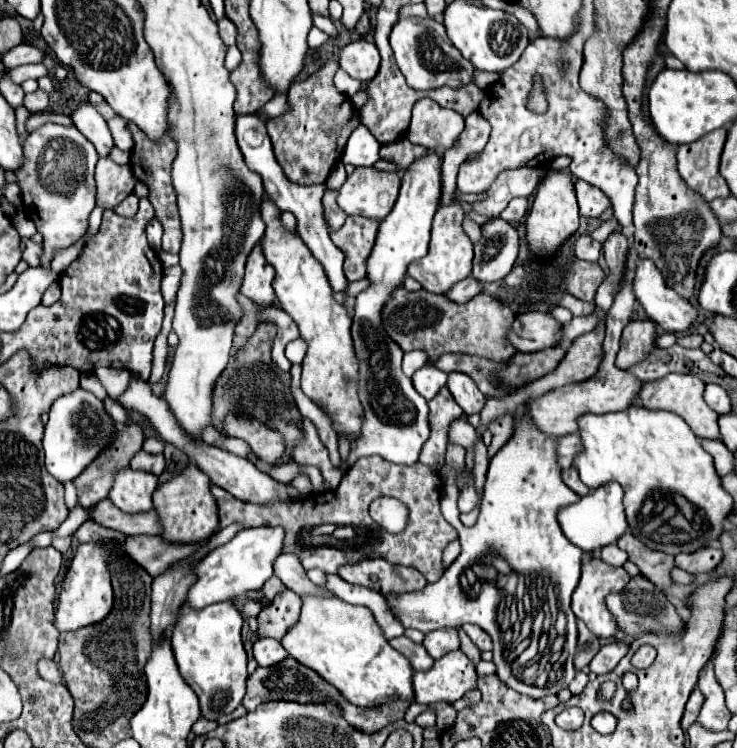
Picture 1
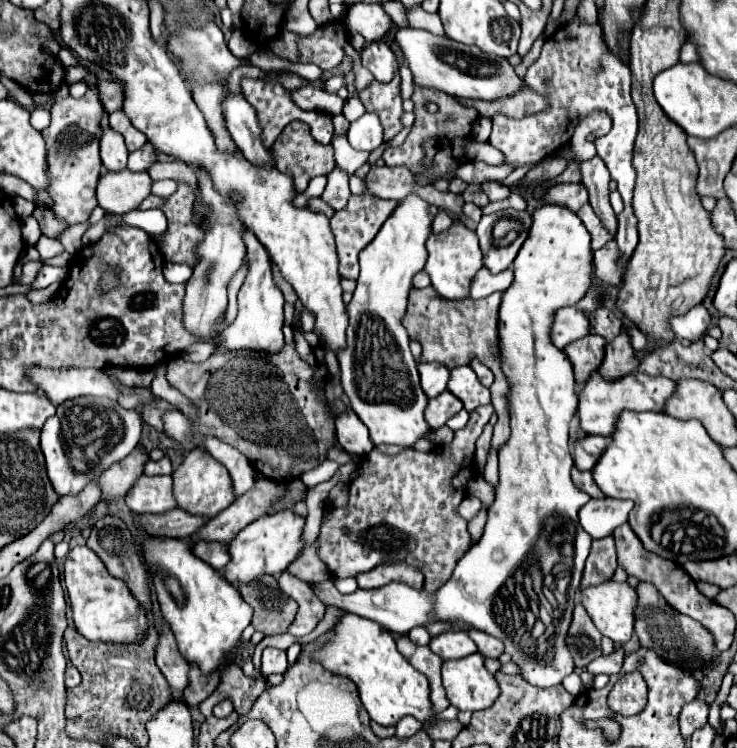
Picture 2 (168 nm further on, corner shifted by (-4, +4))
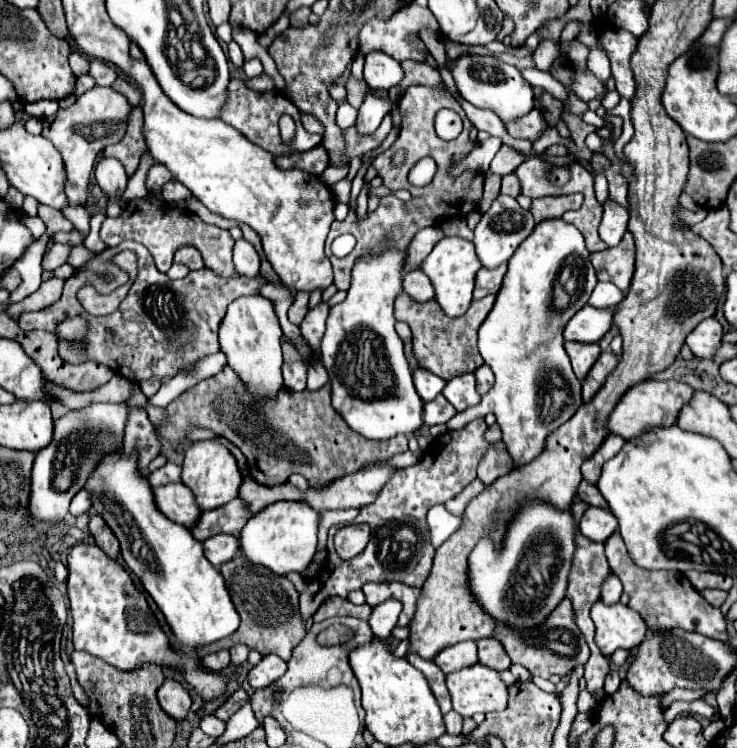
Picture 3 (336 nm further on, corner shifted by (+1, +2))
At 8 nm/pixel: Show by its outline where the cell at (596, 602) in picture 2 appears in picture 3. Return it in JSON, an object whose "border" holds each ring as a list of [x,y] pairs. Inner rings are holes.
{"border":[[[599,600],[591,608],[591,618],[595,622],[595,644],[605,658],[609,658],[617,648],[631,650],[645,640],[647,626],[629,606],[605,606]]]}

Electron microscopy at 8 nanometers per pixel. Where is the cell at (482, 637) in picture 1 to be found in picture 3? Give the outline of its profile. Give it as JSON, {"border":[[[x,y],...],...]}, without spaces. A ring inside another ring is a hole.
{"border":[[[481,638],[477,642],[477,646],[479,646],[479,662],[483,666],[489,666],[489,668],[499,670],[499,672],[509,670],[511,660],[499,642],[493,642],[493,638]]]}

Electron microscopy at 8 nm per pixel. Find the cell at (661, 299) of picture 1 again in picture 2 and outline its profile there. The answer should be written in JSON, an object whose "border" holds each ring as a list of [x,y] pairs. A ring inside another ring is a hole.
{"border":[[[702,304],[690,308],[682,316],[672,316],[670,318],[670,326],[672,326],[676,338],[680,338],[680,340],[688,338],[692,342],[698,340],[706,332],[708,324],[710,324],[710,314]]]}

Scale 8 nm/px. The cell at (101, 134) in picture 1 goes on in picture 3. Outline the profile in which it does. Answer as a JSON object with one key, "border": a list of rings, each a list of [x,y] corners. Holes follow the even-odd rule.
{"border":[[[103,158],[97,166],[95,166],[95,178],[99,188],[107,194],[107,196],[121,196],[125,192],[127,186],[127,174],[125,168],[119,160],[115,158]]]}

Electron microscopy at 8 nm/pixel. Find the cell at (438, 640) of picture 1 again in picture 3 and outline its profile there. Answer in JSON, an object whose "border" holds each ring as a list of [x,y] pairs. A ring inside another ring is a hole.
{"border":[[[471,640],[459,642],[459,644],[455,644],[455,646],[449,646],[449,648],[445,648],[443,652],[439,652],[437,658],[435,658],[435,664],[437,664],[445,674],[463,670],[463,668],[473,666],[473,664],[477,664],[477,662],[479,662],[479,658],[477,658],[477,646],[475,646],[475,642],[471,642]]]}

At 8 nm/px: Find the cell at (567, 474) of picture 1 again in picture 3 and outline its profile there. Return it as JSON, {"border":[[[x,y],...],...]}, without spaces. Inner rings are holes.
{"border":[[[583,480],[581,484],[579,484],[579,492],[577,492],[579,496],[581,496],[581,500],[583,502],[587,502],[589,506],[597,506],[597,508],[609,508],[607,506],[607,502],[605,502],[605,498],[601,496],[601,492],[597,490],[597,486],[593,486],[593,484],[589,484],[587,480]]]}

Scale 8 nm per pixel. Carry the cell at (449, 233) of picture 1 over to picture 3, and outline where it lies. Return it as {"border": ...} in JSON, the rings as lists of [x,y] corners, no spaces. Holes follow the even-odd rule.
{"border":[[[443,238],[437,242],[433,252],[425,258],[421,264],[421,270],[431,278],[435,292],[437,292],[437,302],[443,308],[443,312],[451,318],[457,318],[467,312],[473,300],[473,288],[475,288],[475,274],[481,268],[481,260],[475,254],[475,246],[469,240],[463,238]]]}

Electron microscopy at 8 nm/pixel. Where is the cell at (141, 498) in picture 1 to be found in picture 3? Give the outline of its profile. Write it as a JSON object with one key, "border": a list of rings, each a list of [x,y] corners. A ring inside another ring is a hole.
{"border":[[[165,484],[159,488],[153,488],[157,508],[173,522],[185,526],[185,528],[195,528],[201,508],[193,496],[193,492],[185,484]]]}

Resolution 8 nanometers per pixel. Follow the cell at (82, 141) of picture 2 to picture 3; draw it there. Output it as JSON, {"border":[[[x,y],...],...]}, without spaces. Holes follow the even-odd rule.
{"border":[[[95,86],[85,94],[81,94],[71,108],[59,110],[53,116],[53,120],[47,118],[43,122],[43,136],[53,142],[53,146],[61,152],[61,158],[65,162],[65,170],[67,170],[65,192],[71,206],[83,206],[87,202],[89,196],[87,184],[95,158],[105,146],[117,144],[125,136],[129,114],[131,114],[131,106],[123,94],[115,92],[113,88]]]}

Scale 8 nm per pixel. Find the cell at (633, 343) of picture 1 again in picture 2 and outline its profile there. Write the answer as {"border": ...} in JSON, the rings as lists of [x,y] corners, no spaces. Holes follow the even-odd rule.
{"border":[[[620,332],[614,342],[610,342],[606,346],[606,360],[602,362],[602,366],[598,368],[600,374],[610,380],[616,380],[620,376],[626,376],[630,372],[636,372],[638,368],[638,358],[636,358],[636,352],[632,348],[632,342],[630,342],[630,336],[626,332]]]}

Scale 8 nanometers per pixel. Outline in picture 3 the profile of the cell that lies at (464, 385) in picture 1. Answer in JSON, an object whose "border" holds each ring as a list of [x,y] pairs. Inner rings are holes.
{"border":[[[461,374],[447,382],[443,396],[455,406],[457,412],[463,412],[469,406],[475,406],[481,402],[481,394],[475,388],[475,376],[473,374]]]}

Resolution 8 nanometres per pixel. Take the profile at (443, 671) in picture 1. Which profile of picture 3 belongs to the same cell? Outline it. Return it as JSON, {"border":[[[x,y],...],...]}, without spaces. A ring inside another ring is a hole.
{"border":[[[475,664],[447,676],[453,710],[463,718],[477,712],[501,712],[507,706],[507,686],[499,674],[483,664]]]}

